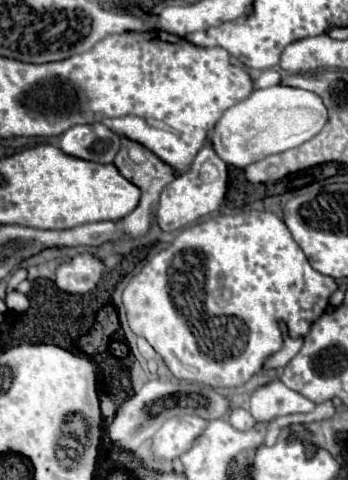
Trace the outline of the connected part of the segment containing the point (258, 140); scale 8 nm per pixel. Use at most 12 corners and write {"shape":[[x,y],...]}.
{"shape":[[277,84],[231,106],[209,138],[245,168],[317,136],[315,92]]}

